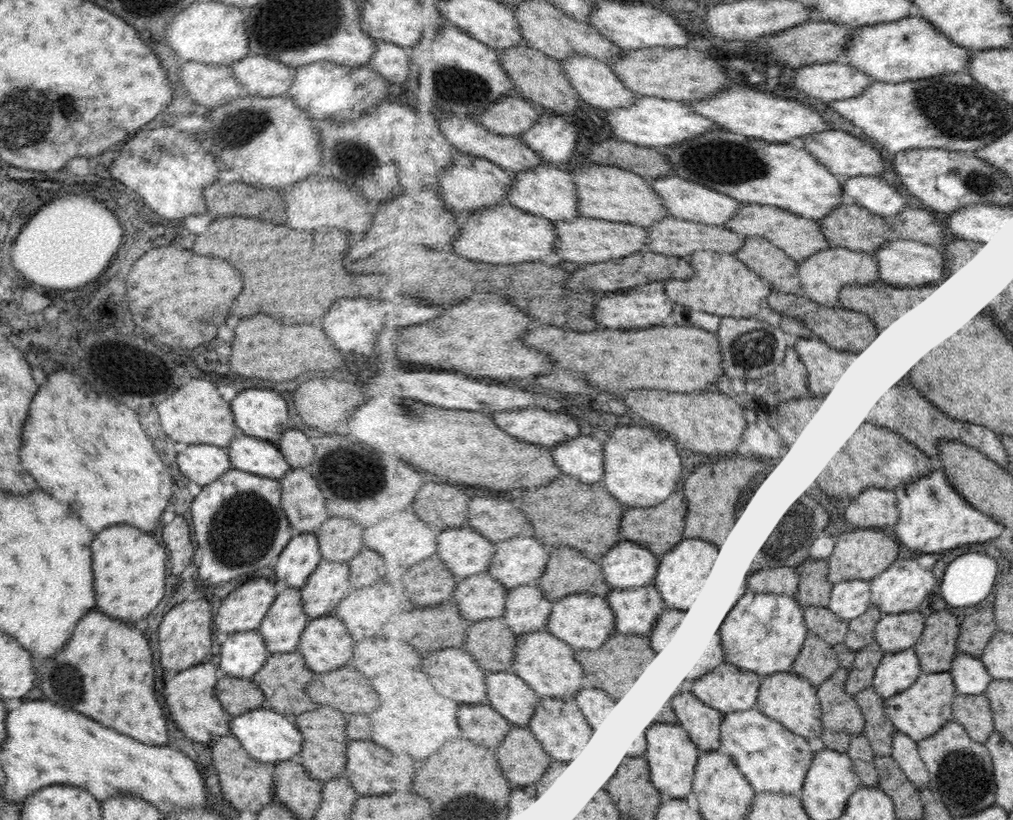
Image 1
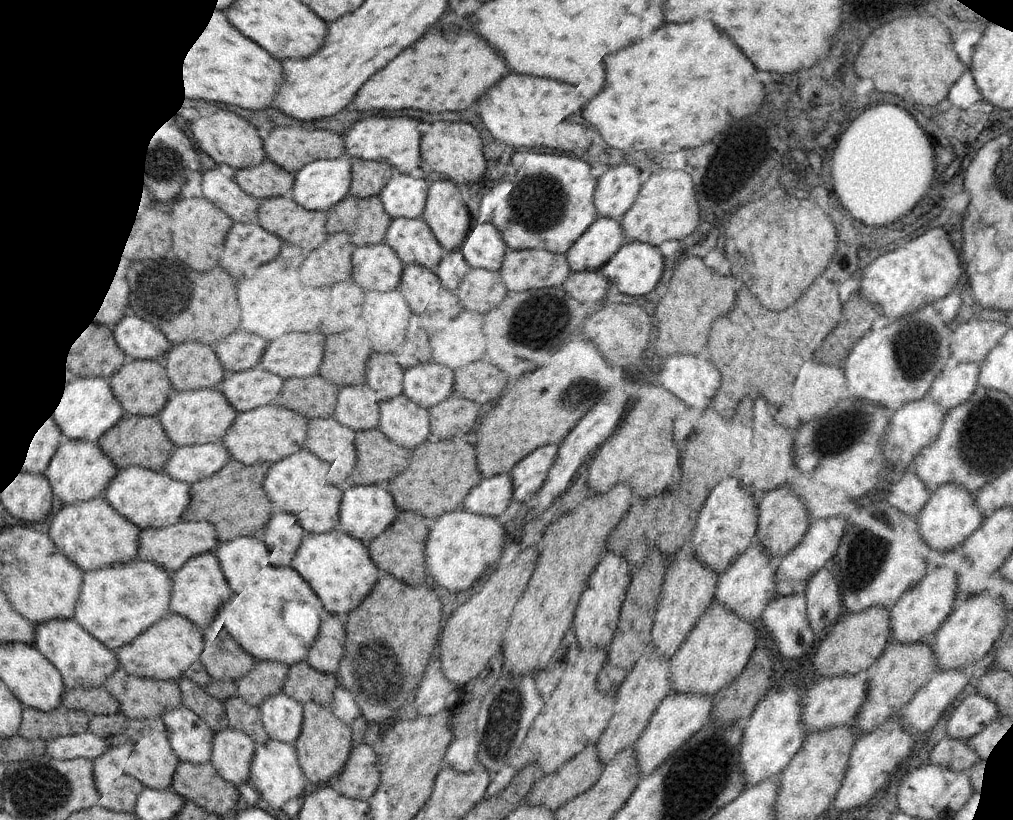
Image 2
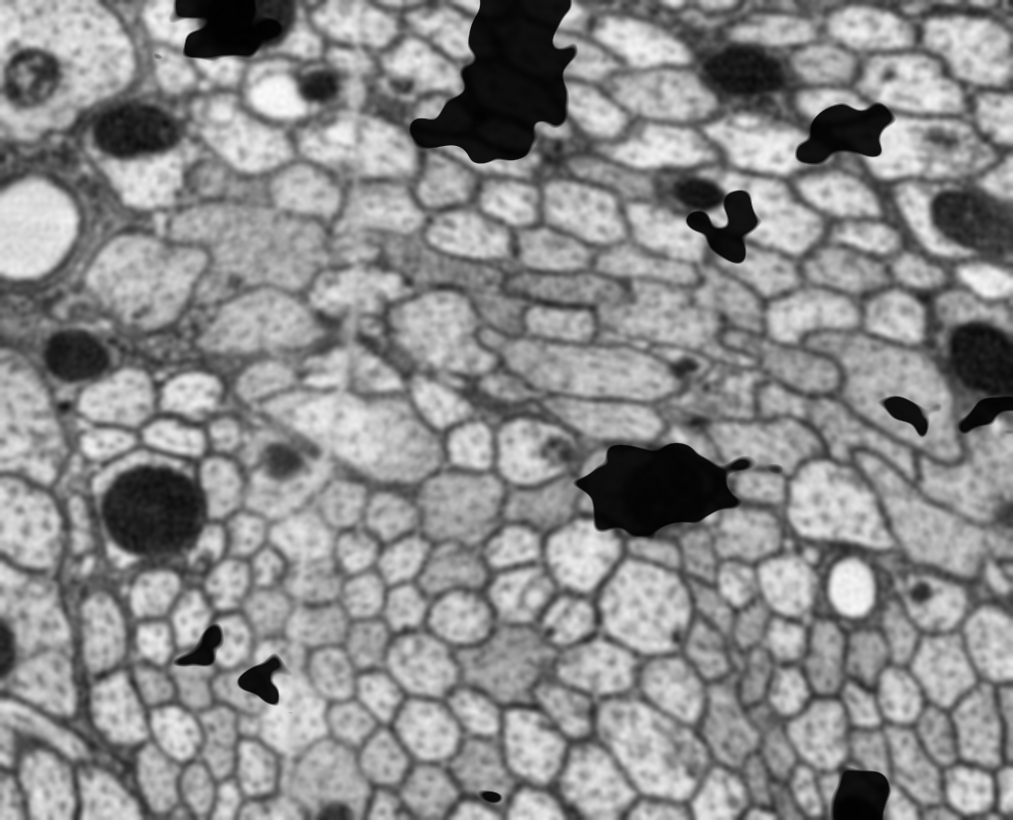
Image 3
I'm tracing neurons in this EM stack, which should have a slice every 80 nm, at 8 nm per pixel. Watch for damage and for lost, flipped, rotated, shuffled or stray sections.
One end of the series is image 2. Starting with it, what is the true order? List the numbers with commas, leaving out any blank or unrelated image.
2, 1, 3

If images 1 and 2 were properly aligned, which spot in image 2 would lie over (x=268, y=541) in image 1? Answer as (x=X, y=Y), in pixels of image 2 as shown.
(x=515, y=222)

